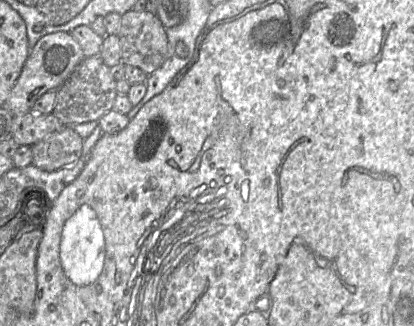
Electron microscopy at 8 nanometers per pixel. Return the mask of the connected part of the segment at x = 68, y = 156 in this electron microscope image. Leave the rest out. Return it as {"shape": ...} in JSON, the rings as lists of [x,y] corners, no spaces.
{"shape":[[[61,127],[31,146],[32,164],[44,171],[56,171],[82,158],[82,147],[83,138],[73,127]]]}

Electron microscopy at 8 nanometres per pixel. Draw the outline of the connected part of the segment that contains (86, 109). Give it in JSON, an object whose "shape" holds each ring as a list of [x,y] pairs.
{"shape":[[[98,54],[85,57],[65,83],[56,91],[56,101],[52,114],[60,120],[62,126],[71,126],[90,121],[98,121],[104,114],[112,110],[117,81],[111,74],[102,57]]]}

